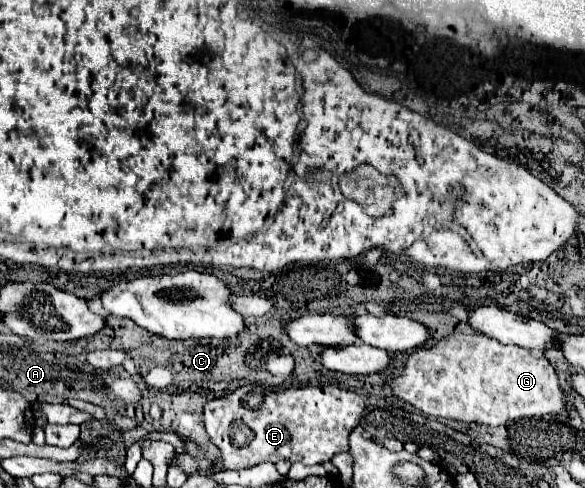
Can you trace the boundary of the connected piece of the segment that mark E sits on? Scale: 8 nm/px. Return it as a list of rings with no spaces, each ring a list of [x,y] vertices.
[[[256,384],[242,386],[228,396],[206,402],[204,406],[204,426],[214,446],[222,454],[222,460],[210,468],[212,472],[220,472],[220,470],[252,468],[260,462],[278,462],[278,460],[302,462],[306,466],[326,462],[334,454],[348,450],[350,430],[358,426],[362,412],[364,412],[364,400],[358,394],[342,390],[338,386],[304,386],[304,388],[286,388],[286,390],[274,390]]]

